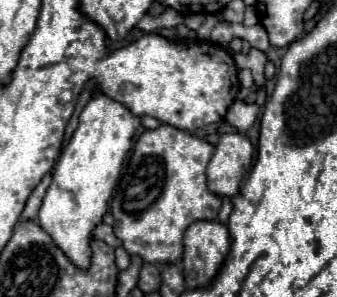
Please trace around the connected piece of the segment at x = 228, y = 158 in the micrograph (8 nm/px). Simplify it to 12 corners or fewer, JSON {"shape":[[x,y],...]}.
{"shape":[[222,134],[206,170],[218,196],[238,194],[254,148]]}

